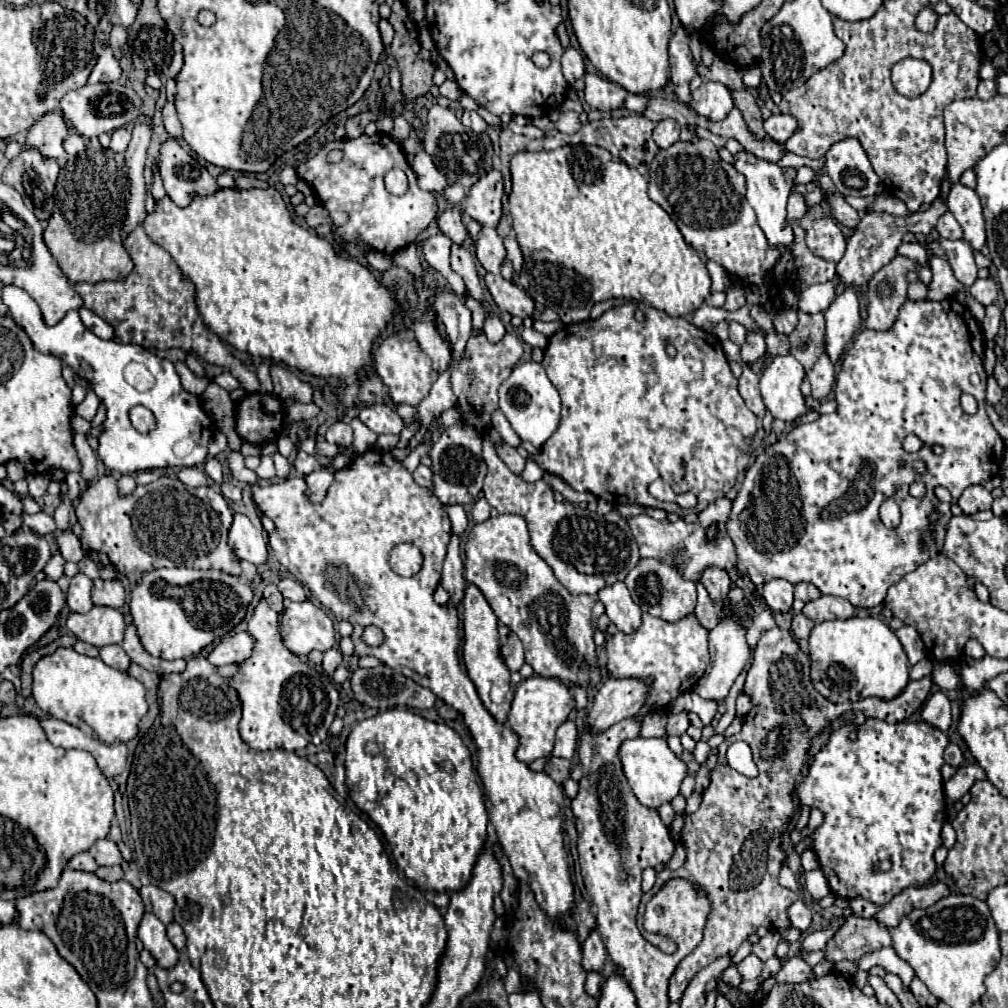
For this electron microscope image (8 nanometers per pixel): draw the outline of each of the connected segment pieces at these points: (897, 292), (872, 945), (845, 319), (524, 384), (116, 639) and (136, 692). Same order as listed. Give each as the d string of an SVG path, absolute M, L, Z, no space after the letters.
M897 255L889 265L873 275L867 285L867 327L887 331L897 319L897 311L905 303L907 281L905 273L921 267L917 261Z
M851 915L847 923L827 941L825 959L837 963L841 959L857 961L867 951L877 951L881 947L891 945L891 935L885 925L881 925L875 917L859 917Z
M845 287L825 311L825 321L827 321L827 355L831 363L837 363L847 343L855 337L855 333L861 327L857 291Z
M527 361L513 367L511 375L499 387L499 409L511 423L513 431L535 447L541 447L559 427L559 413L561 413L561 397L553 383L549 381L541 363Z
M95 605L87 613L71 611L67 615L67 629L75 633L81 641L103 647L111 643L121 643L125 633L125 619L119 609Z
M59 647L55 653L41 657L35 663L33 669L33 699L35 703L51 717L69 721L71 717L79 717L83 723L87 723L93 733L103 741L103 743L115 743L115 741L131 741L137 735L137 723L141 717L147 713L147 701L145 701L145 687L133 679L131 675L117 671L109 665L105 665L99 657L87 657L73 647Z

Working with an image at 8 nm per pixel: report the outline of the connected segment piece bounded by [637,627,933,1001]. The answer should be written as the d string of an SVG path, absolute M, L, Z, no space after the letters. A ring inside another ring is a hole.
M773 627L769 631L765 631L755 647L755 653L753 653L753 663L747 671L747 677L745 677L745 687L743 691L751 697L751 711L745 715L745 727L735 735L735 739L743 739L745 743L749 743L751 751L753 751L753 759L759 767L759 775L749 779L745 775L739 775L735 769L731 769L727 765L727 759L725 759L725 751L729 747L729 743L733 739L727 739L725 743L719 745L719 761L717 761L717 767L711 771L711 783L709 787L703 791L703 801L699 805L699 809L691 815L687 815L685 819L685 831L683 831L683 845L687 847L687 861L683 867L671 871L671 869L663 869L659 871L657 875L657 881L653 885L651 891L647 891L641 899L641 905L639 905L639 915L637 915L637 921L639 921L639 929L641 929L641 935L653 943L655 947L659 947L663 953L675 953L677 951L677 945L673 941L667 941L665 937L661 935L655 935L655 933L649 933L643 929L643 913L645 913L645 905L649 901L649 895L655 895L669 879L673 877L683 877L683 879L689 879L693 883L699 883L705 891L709 891L709 899L711 899L711 913L709 913L709 921L707 921L707 927L705 927L705 937L703 941L677 965L675 973L671 975L671 981L669 981L669 999L671 1001L679 1001L683 991L687 989L689 981L695 977L697 971L701 971L703 967L707 967L709 963L713 963L715 959L719 957L725 957L725 955L733 955L737 951L737 947L747 941L747 935L755 933L757 927L765 925L769 929L781 929L781 927L789 927L789 919L787 919L787 907L797 899L797 893L785 889L779 885L779 869L783 865L783 859L785 859L785 851L781 849L783 845L783 833L787 831L787 825L789 825L789 819L791 815L795 813L795 803L793 803L793 789L795 789L795 783L799 781L801 777L801 769L807 761L807 753L809 753L809 747L811 747L811 741L815 735L819 735L831 721L835 721L837 717L845 715L847 711L863 711L865 717L875 717L875 719L883 719L887 723L899 723L899 721L905 721L907 717L911 717L923 703L925 699L929 697L929 691L931 691L931 677L923 677L919 681L909 681L905 691L901 691L901 695L897 695L897 699L861 699L857 703L831 703L827 701L815 687L813 687L813 681L811 681L811 659L809 655L799 647L799 643L793 639L793 635L781 627ZM785 723L789 723L789 727L785 727L785 735L789 735L789 743L785 743L785 751L773 759L761 759L761 743L765 741L767 733L773 731L773 729L781 729ZM741 851L741 863L737 867L735 863L735 853Z

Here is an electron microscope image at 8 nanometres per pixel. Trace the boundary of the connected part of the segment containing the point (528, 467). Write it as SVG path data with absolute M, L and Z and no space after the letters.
M527 461L525 463L525 471L521 471L519 477L525 479L525 481L537 481L537 479L543 477L543 471L541 471L541 467L535 461Z

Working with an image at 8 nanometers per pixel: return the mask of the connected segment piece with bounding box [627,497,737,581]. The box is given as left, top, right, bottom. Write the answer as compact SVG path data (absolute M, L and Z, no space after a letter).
M721 497L721 499L715 499L705 511L701 511L695 523L685 523L683 519L677 519L675 523L657 521L657 519L651 519L649 515L633 515L633 519L627 519L627 523L639 545L641 557L659 557L661 561L675 563L681 569L685 579L699 581L701 573L709 565L715 565L727 571L735 567L737 553L725 529L729 511L731 511L731 501L727 497Z

